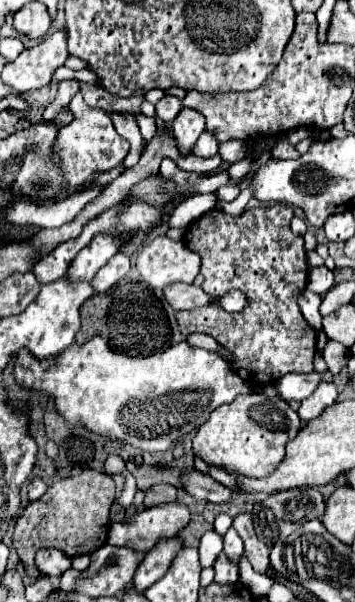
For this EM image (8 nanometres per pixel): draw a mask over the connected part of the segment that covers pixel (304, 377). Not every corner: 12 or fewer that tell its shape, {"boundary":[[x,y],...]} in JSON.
{"boundary":[[330,372],[286,374],[276,382],[284,400],[304,400]]}

